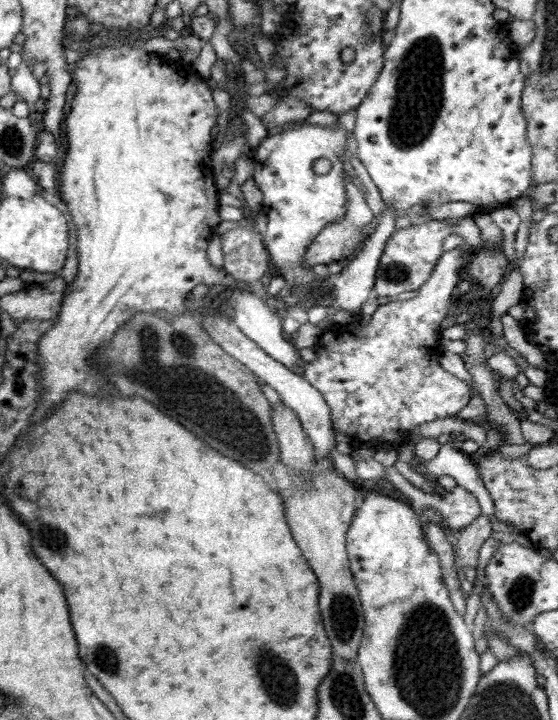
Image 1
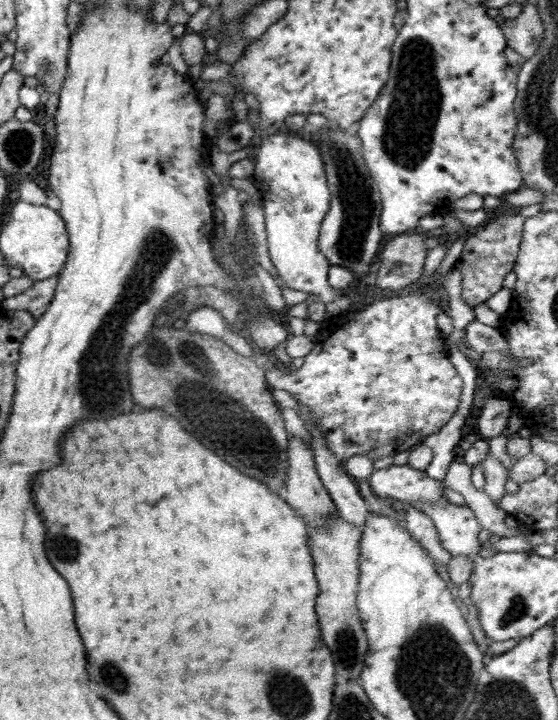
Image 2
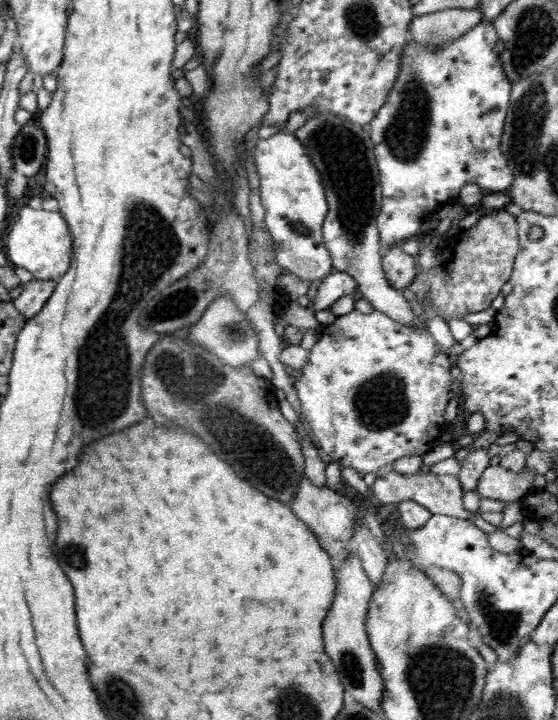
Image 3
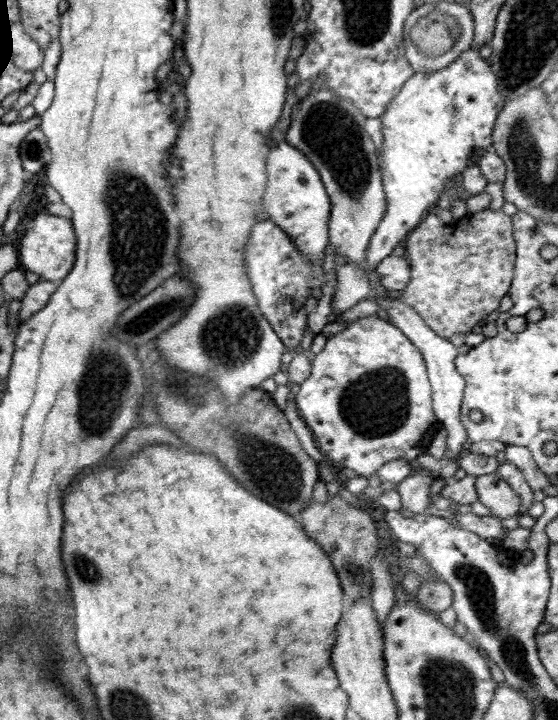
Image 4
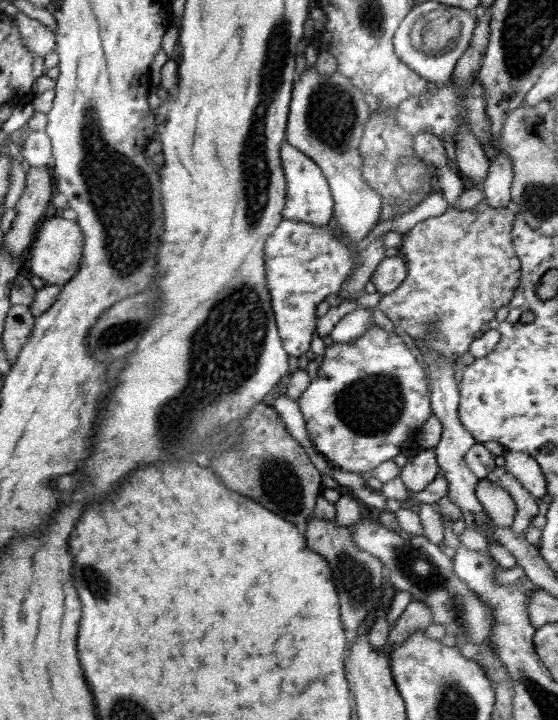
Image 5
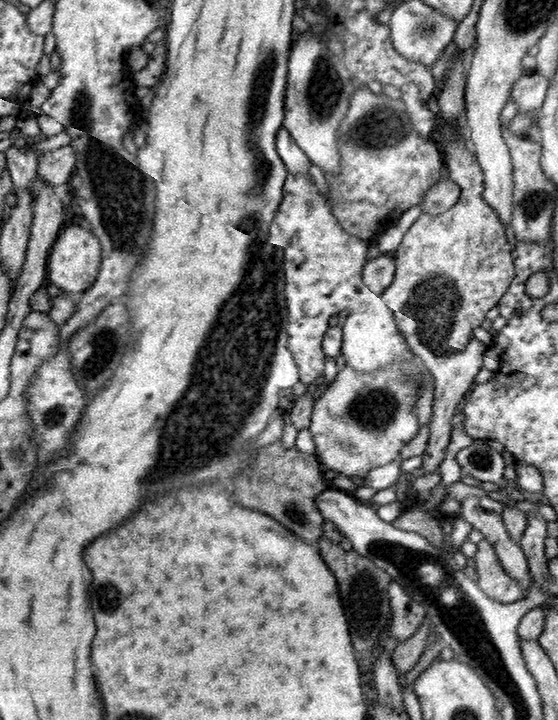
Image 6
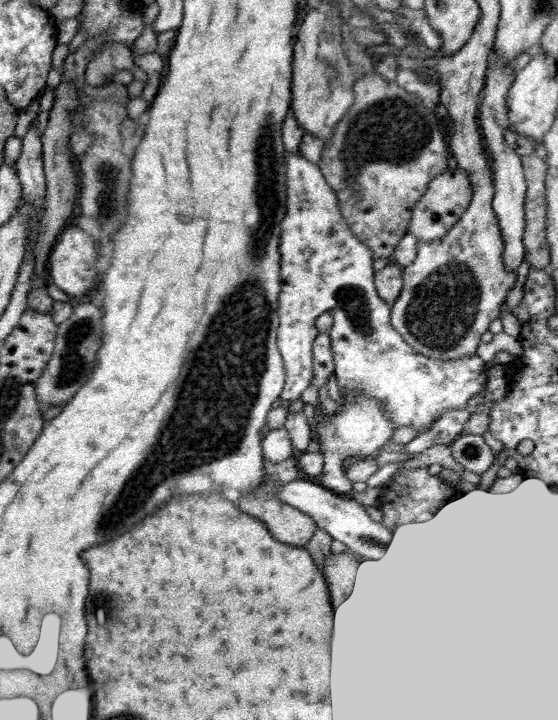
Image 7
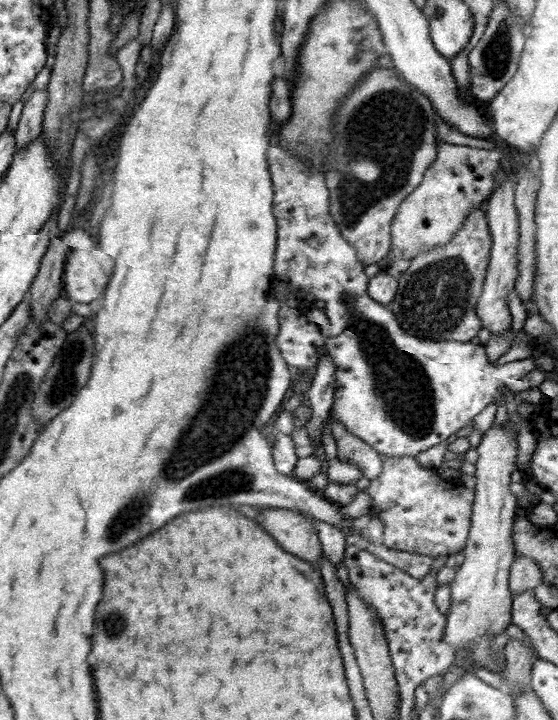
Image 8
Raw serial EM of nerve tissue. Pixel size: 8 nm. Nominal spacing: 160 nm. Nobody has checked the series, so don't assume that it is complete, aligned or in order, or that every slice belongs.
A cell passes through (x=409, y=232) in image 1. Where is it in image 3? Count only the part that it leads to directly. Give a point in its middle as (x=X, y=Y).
(x=401, y=269)

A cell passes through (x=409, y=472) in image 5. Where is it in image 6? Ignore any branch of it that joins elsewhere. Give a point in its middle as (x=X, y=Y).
(x=452, y=268)

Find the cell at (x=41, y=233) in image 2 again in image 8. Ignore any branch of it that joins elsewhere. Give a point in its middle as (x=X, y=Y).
(x=89, y=266)

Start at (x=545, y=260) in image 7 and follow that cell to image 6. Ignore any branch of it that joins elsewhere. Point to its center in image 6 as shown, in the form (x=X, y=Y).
(x=534, y=195)

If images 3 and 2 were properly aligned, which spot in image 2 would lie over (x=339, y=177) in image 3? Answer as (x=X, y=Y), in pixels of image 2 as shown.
(x=339, y=177)

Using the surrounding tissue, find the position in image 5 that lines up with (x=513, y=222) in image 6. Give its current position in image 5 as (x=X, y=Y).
(x=522, y=227)

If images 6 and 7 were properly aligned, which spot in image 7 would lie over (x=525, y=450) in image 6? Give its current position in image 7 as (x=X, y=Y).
(x=516, y=445)

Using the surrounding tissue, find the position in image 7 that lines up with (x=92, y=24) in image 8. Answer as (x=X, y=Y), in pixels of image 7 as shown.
(x=99, y=26)

